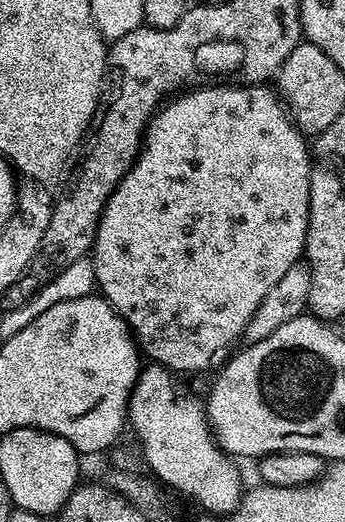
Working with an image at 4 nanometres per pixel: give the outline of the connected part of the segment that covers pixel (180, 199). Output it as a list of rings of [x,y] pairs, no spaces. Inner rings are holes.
[[[198,85],[193,89],[183,90],[175,94],[165,105],[159,106],[146,127],[138,160],[131,165],[120,185],[112,193],[112,197],[104,205],[94,234],[92,260],[97,290],[102,298],[109,301],[112,309],[116,309],[118,316],[130,326],[130,333],[134,336],[141,354],[145,358],[146,355],[150,358],[147,360],[168,367],[175,373],[206,371],[213,365],[217,355],[225,356],[231,350],[229,347],[238,338],[241,340],[245,336],[260,301],[268,297],[272,285],[279,283],[284,273],[288,273],[288,269],[299,266],[306,250],[312,166],[312,151],[311,148],[310,151],[306,148],[307,136],[298,130],[285,102],[279,98],[273,86],[218,86],[222,85]]]

